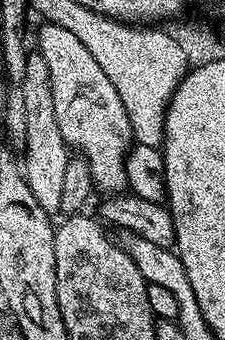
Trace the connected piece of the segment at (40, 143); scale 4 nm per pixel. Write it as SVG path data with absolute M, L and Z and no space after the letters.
M39 53L27 54L21 89L24 93L24 147L20 151L22 172L26 174L28 189L32 189L32 197L40 201L44 210L58 213L60 212L60 196L64 190L64 173L68 169L72 151L61 136L59 126L56 125L48 66Z

